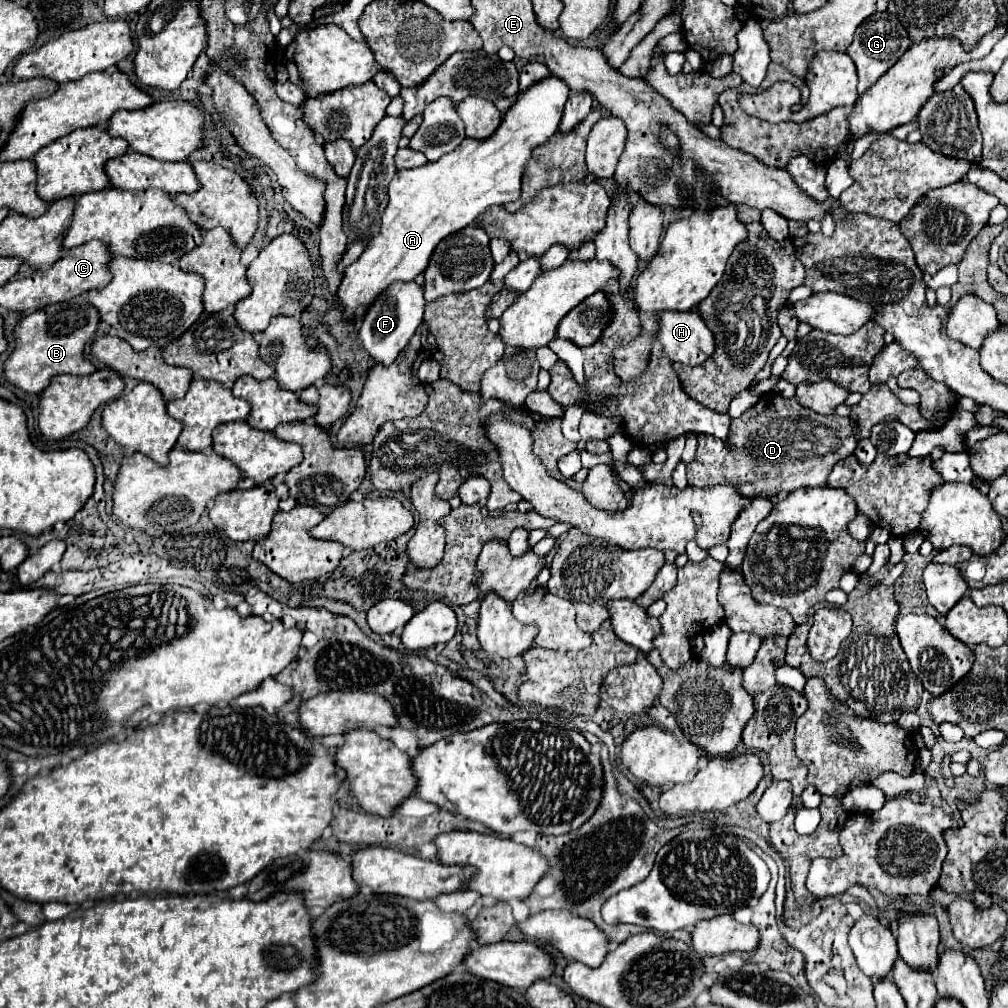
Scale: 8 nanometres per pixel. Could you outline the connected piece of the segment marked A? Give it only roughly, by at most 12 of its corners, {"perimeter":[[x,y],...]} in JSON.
{"perimeter":[[569,88],[519,94],[487,140],[465,138],[389,184],[379,234],[345,268],[359,318],[433,248],[521,194],[523,166],[561,122]]}

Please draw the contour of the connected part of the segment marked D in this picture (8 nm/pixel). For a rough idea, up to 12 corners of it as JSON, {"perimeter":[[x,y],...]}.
{"perimeter":[[765,394],[699,436],[695,488],[823,486],[855,452],[849,418]]}

